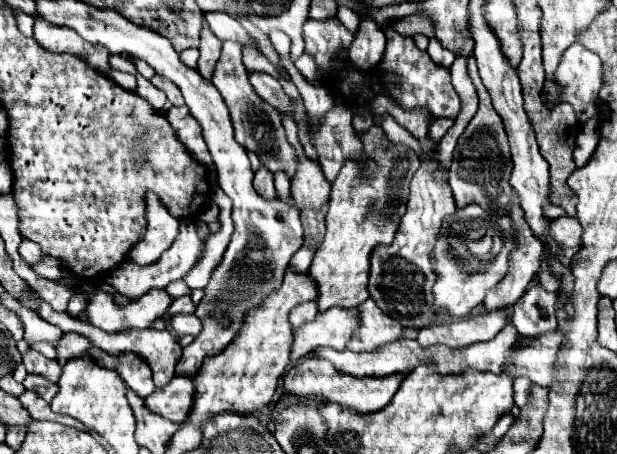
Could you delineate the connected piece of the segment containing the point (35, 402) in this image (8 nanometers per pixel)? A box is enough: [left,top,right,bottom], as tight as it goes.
[19,390,77,428]

